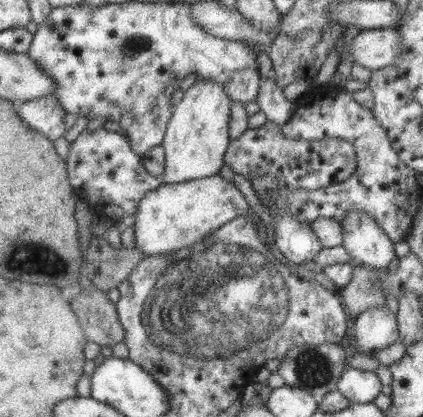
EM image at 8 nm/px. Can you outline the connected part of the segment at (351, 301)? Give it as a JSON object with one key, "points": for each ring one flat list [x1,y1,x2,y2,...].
{"points":[[357,263,349,282,336,292,351,320,366,308,385,305,385,295,378,285,378,270,367,264]]}

